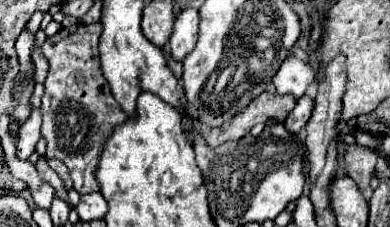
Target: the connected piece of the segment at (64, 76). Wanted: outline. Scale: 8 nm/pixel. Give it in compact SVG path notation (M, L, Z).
M99 22L61 28L55 36L47 38L41 48L51 66L45 80L45 94L41 102L41 110L43 110L41 134L47 140L45 156L59 158L69 168L71 180L79 194L89 194L99 190L95 170L105 140L111 136L115 126L127 120L125 112L111 96L109 84L101 70L99 48L97 48L101 30L103 26Z

